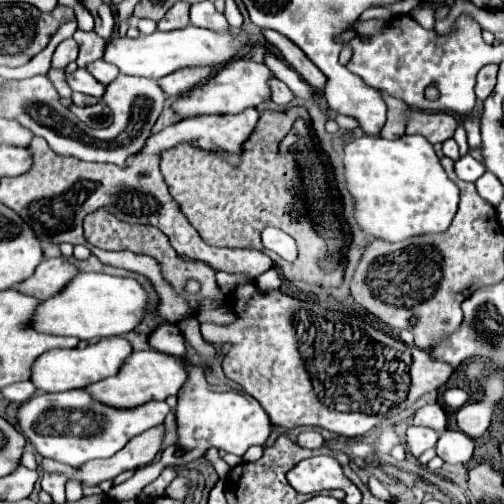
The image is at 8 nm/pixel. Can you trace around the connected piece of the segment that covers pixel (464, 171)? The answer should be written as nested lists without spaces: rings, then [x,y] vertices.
[[[464,155],[464,157],[460,157],[454,169],[456,169],[458,179],[462,179],[462,181],[472,181],[472,183],[486,171],[486,167],[482,167],[480,161],[472,159],[472,155]]]

